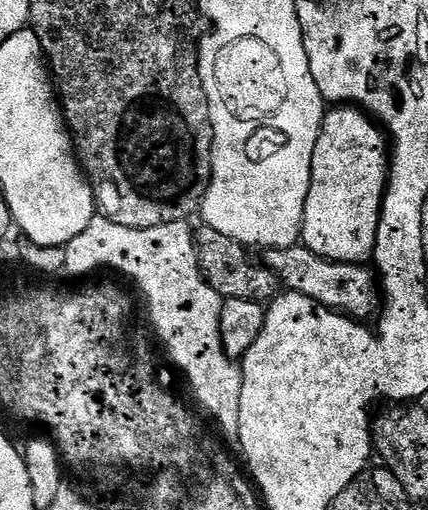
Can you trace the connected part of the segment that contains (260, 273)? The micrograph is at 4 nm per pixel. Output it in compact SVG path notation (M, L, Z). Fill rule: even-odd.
M205 223L197 226L194 245L198 249L198 266L206 282L225 300L244 299L261 303L269 303L278 296L280 282L278 276L261 260L253 261L249 257L247 246L236 239L228 239L228 235L220 235L220 231L212 231Z

